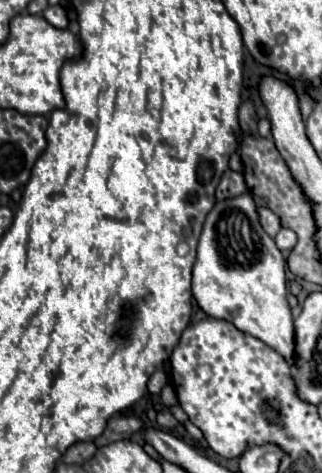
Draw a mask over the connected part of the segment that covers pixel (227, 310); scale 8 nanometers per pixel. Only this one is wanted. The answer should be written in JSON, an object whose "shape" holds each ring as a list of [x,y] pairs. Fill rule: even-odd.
{"shape":[[[242,194],[238,198],[230,198],[226,202],[216,202],[210,214],[206,216],[202,236],[198,240],[198,256],[192,272],[192,294],[198,302],[198,306],[212,318],[228,320],[238,330],[262,340],[272,350],[276,350],[280,356],[286,358],[290,366],[296,364],[296,340],[294,340],[294,322],[292,312],[286,300],[286,260],[282,258],[282,252],[276,248],[274,238],[270,238],[256,214],[256,204],[250,194]]]}

